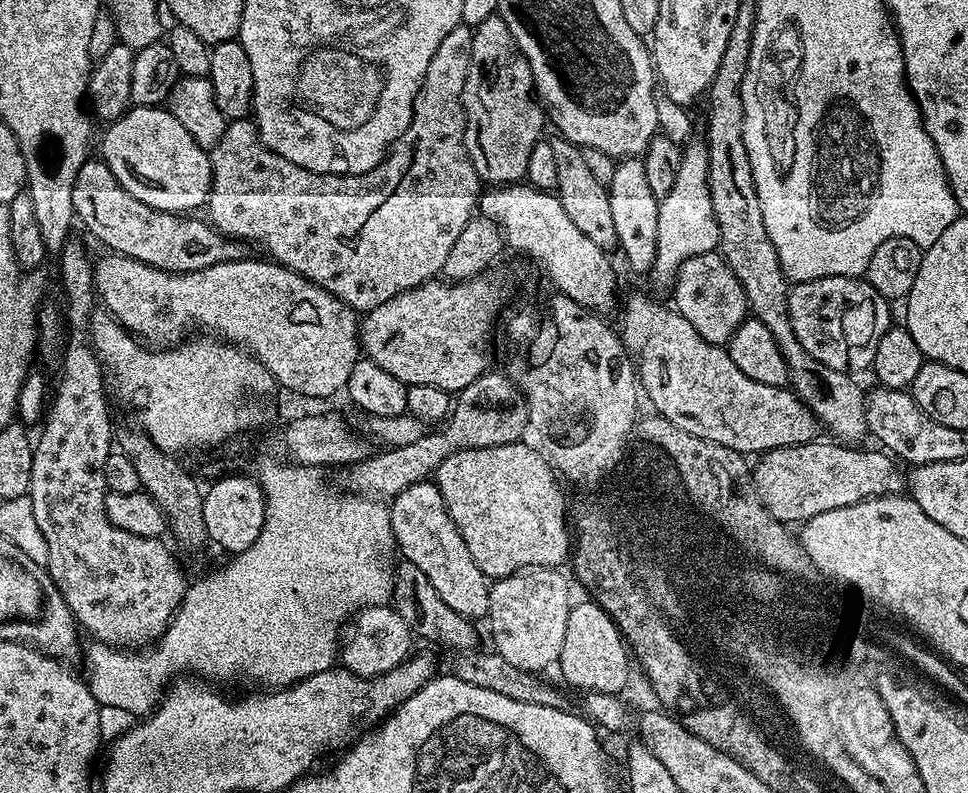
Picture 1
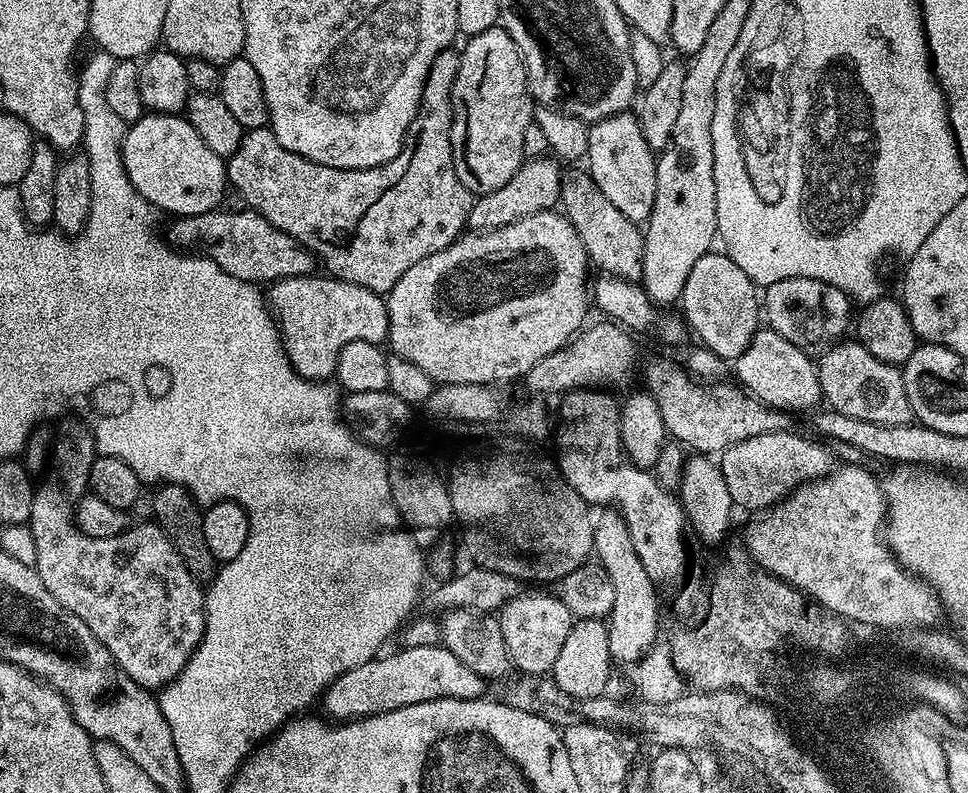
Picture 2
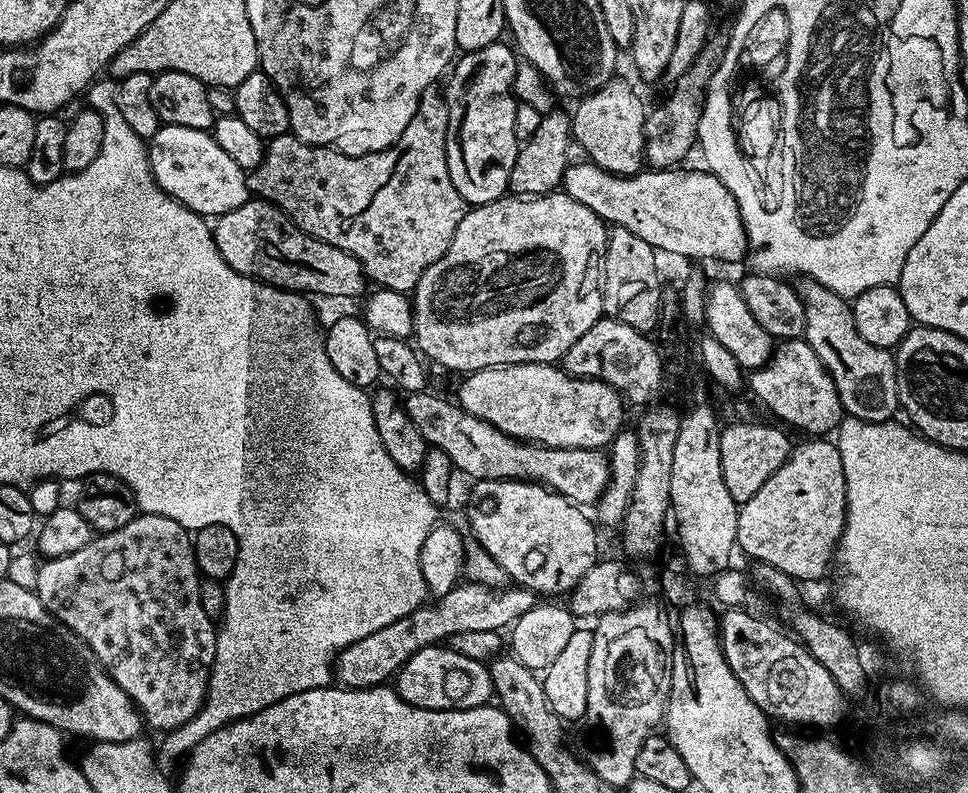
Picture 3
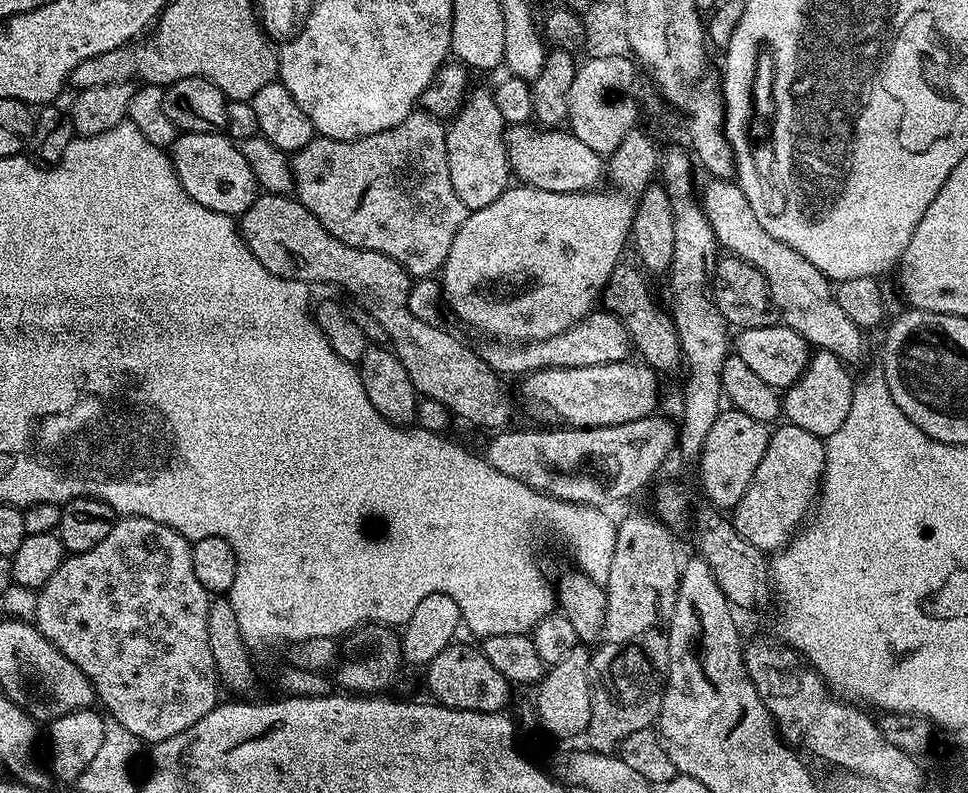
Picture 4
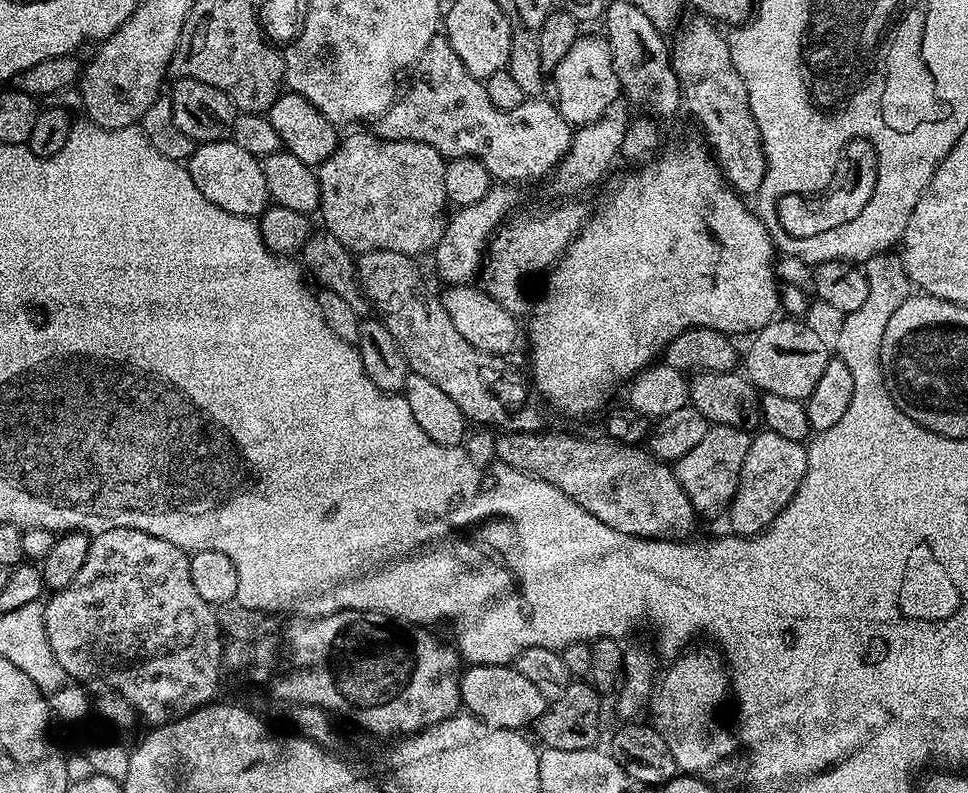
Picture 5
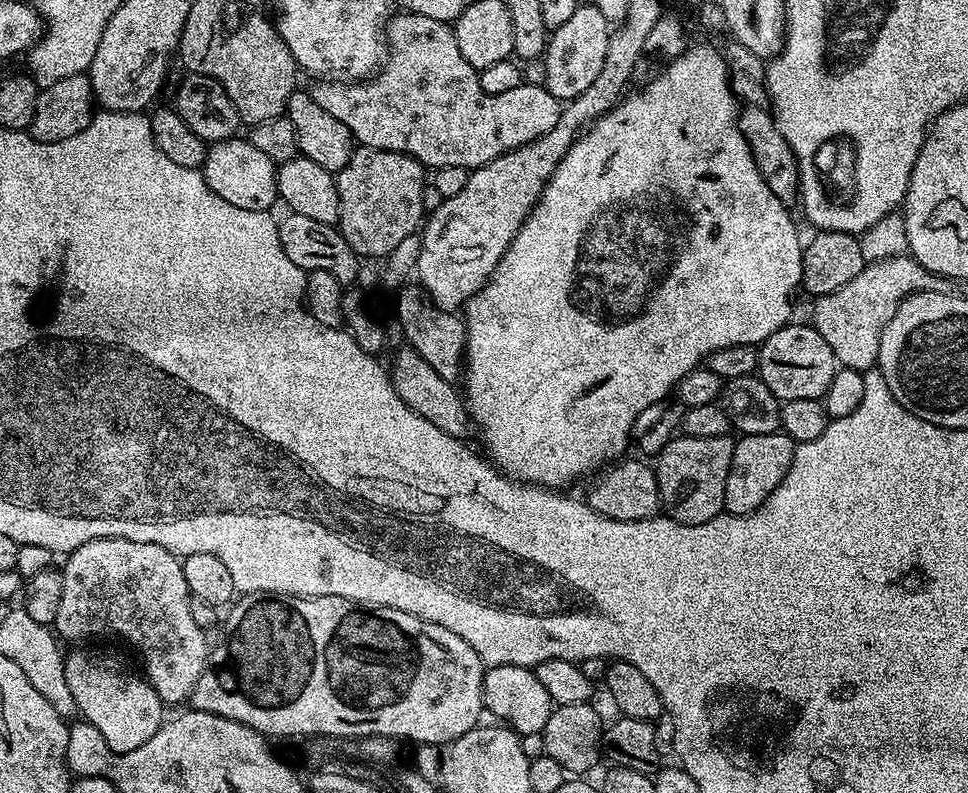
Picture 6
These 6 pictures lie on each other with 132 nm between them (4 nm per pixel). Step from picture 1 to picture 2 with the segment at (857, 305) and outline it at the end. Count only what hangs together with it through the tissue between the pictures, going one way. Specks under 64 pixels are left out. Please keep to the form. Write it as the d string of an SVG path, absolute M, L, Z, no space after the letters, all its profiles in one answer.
M782 278L782 282L769 284L762 292L762 316L767 327L805 350L827 350L841 343L854 320L852 307L853 301L845 292L814 278Z

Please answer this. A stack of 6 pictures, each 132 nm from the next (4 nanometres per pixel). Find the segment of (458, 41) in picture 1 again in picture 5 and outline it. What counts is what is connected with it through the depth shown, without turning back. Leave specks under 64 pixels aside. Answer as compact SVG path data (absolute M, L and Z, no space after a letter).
M356 130L353 136L348 136L339 141L334 150L334 154L330 154L330 158L326 158L326 162L318 165L318 175L320 178L320 207L318 216L324 219L323 227L330 234L334 234L334 238L338 238L338 242L342 242L342 246L348 248L353 254L362 252L373 252L374 250L394 250L398 254L406 254L413 258L420 258L423 252L431 253L436 247L436 243L442 238L444 226L446 223L446 205L448 204L448 195L446 194L446 160L441 156L438 150L434 150L434 146L430 146L426 142L410 142L409 140L383 140L381 136L373 134L371 131L360 132L364 130Z

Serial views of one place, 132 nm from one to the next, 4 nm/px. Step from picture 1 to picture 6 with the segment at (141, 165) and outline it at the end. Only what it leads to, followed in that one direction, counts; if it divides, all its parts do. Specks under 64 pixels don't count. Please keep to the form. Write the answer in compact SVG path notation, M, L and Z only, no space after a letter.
M246 138L220 140L211 145L202 169L205 182L218 198L223 198L241 210L255 212L267 212L273 207L272 203L277 203L276 170L277 165Z

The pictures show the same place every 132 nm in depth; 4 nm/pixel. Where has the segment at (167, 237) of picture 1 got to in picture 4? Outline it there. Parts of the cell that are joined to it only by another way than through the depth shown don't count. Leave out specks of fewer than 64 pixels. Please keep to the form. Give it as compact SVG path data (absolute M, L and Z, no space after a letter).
M257 195L255 202L239 217L238 231L250 254L254 254L270 274L283 280L301 280L309 286L323 280L337 284L353 296L357 305L374 314L421 397L429 396L434 403L449 408L476 428L504 430L511 425L508 423L512 420L512 400L500 385L501 377L479 351L471 352L462 341L443 332L443 327L427 324L410 314L408 295L414 280L394 258L386 258L386 254L374 250L346 246L346 242L331 236L322 222L291 195Z

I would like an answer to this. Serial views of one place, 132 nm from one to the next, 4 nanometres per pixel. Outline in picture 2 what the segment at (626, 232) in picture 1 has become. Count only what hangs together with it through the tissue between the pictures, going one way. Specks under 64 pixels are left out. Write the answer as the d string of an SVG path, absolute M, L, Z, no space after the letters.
M631 111L597 120L588 129L586 170L598 182L598 190L630 218L630 222L643 225L651 218L655 202L655 172L657 153L642 138L640 124Z

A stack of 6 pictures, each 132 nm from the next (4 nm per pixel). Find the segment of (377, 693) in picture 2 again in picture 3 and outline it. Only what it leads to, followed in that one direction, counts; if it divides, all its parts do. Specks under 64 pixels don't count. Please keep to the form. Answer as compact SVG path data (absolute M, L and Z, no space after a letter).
M447 646L419 649L394 676L394 690L402 700L426 710L482 708L493 699L492 679L488 664L466 658Z

